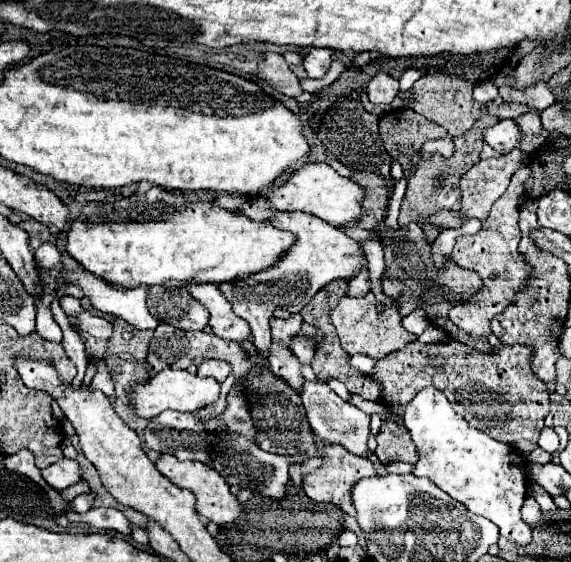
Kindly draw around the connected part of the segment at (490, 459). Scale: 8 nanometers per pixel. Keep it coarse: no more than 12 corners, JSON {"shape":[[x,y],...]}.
{"shape":[[423,388],[403,410],[425,476],[527,544],[525,460]]}

